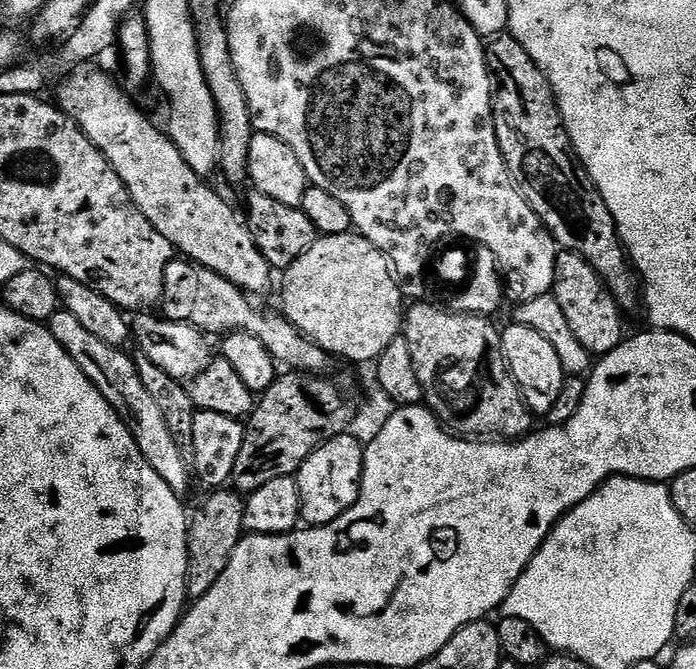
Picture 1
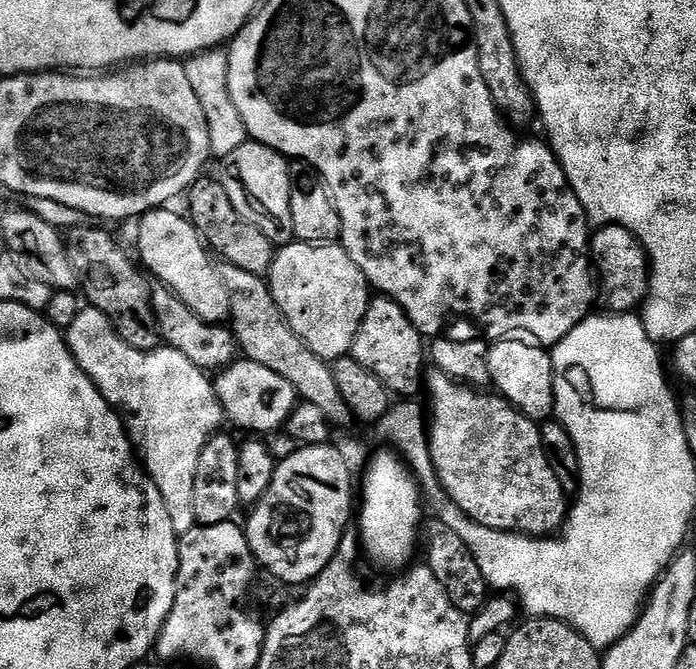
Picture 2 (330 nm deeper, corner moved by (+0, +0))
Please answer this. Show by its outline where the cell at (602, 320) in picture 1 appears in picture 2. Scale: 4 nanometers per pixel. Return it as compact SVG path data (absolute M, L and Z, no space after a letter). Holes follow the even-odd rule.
M617 224L597 227L590 236L590 252L598 269L598 300L612 314L632 314L648 296L650 265L640 240L630 230Z

